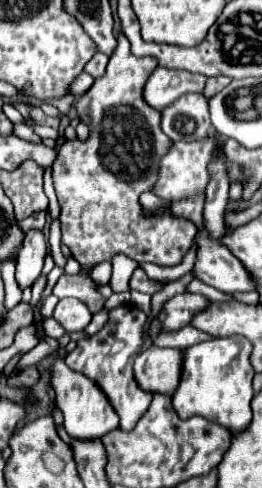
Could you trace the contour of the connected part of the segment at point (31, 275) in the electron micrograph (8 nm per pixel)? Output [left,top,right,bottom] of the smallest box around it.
[16,229,46,289]

